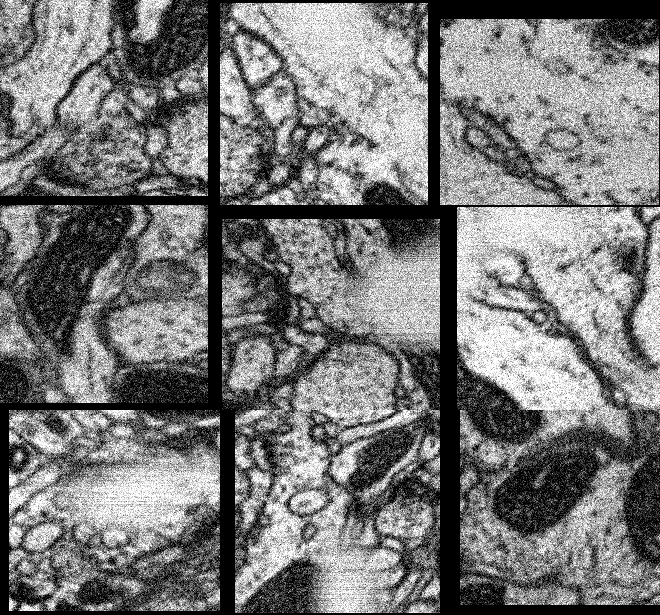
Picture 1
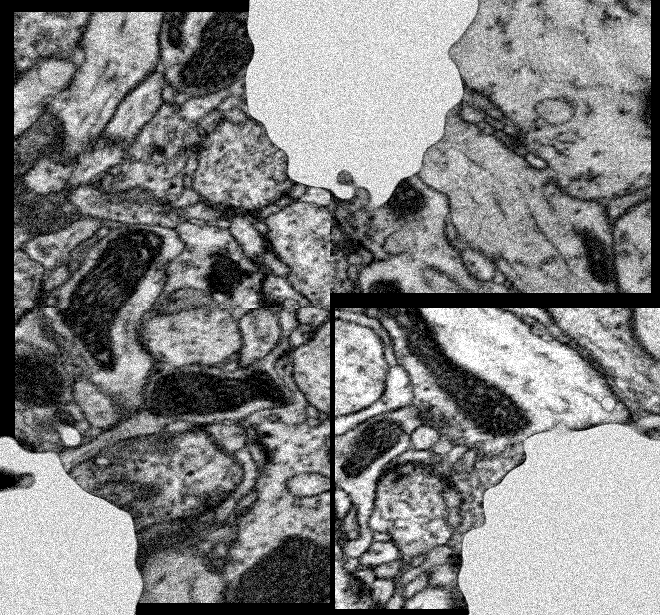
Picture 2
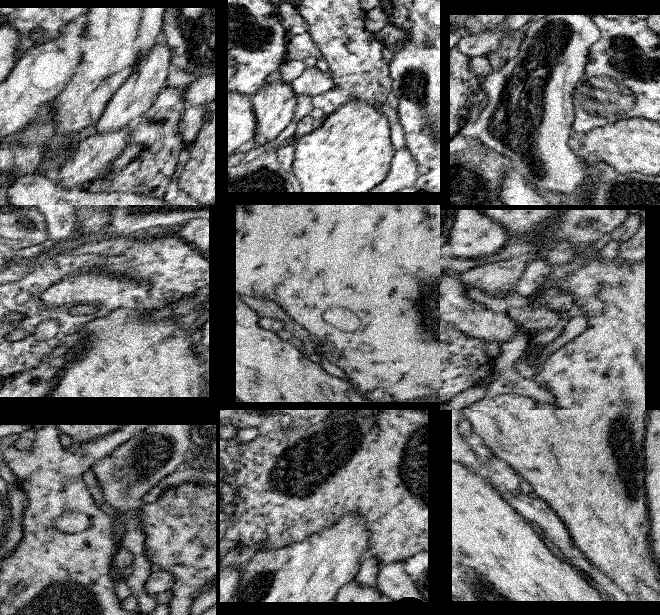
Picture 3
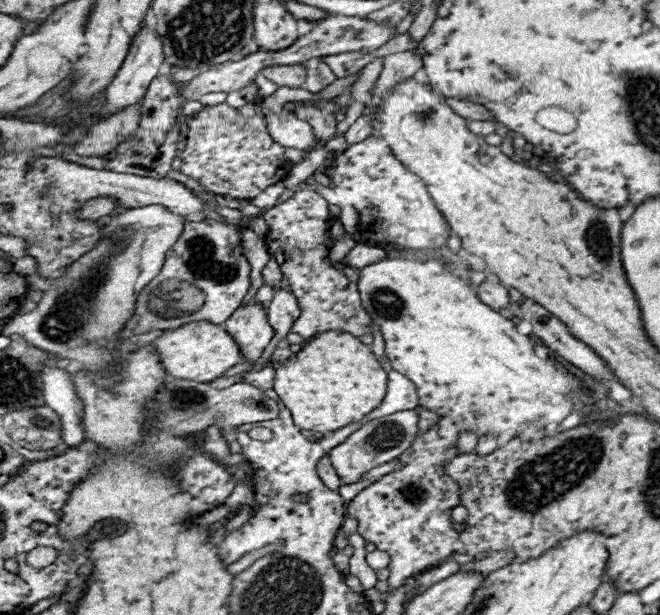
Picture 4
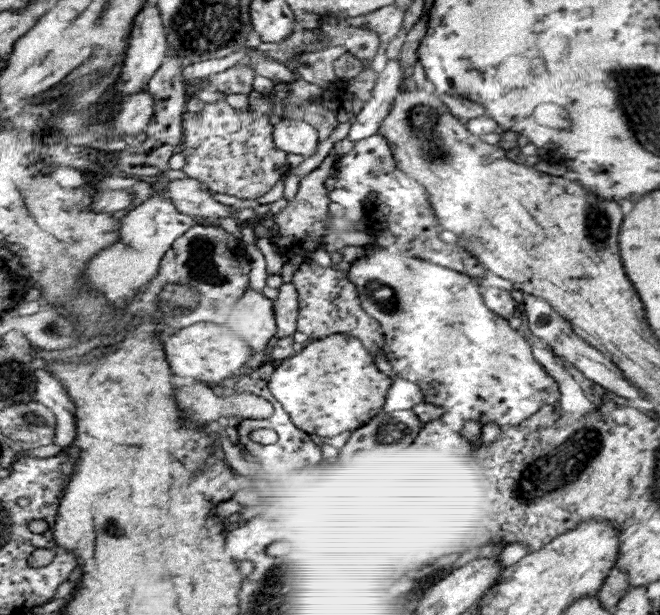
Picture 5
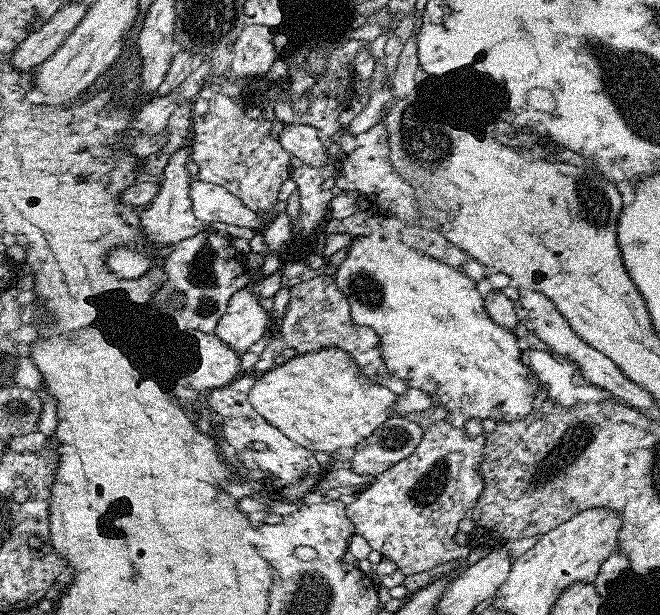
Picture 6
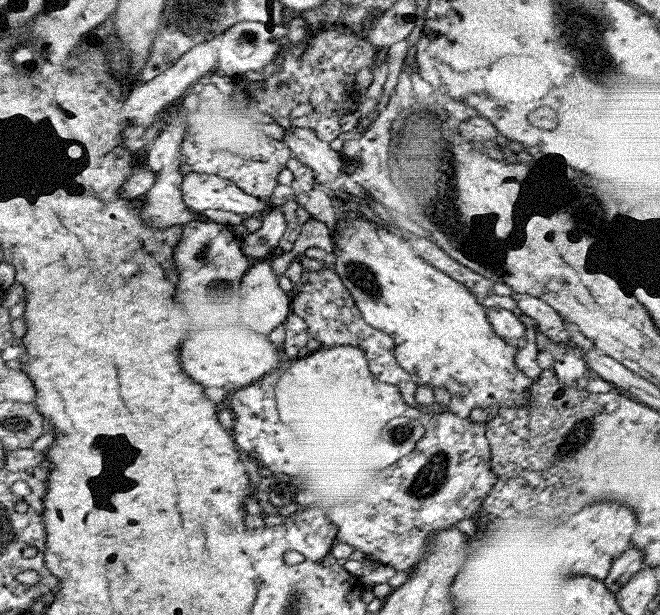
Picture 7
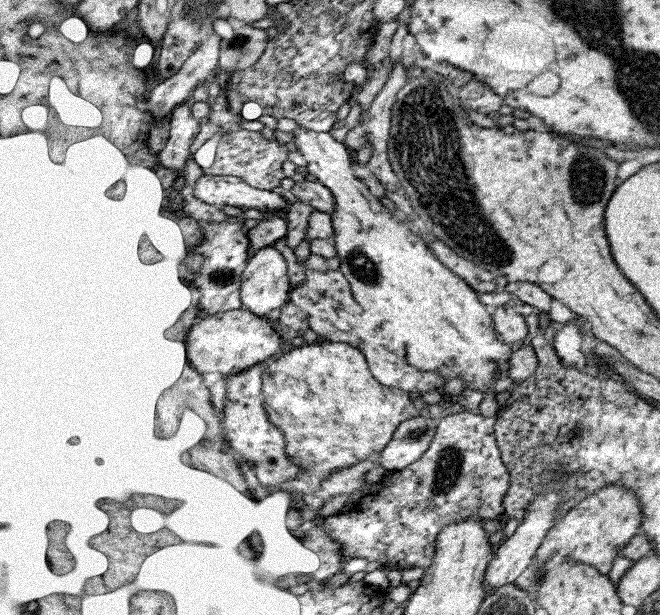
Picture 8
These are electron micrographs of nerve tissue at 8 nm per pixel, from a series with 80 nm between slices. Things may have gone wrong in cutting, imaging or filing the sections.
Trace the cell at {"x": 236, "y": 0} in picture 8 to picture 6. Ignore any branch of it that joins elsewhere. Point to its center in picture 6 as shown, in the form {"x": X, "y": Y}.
{"x": 264, "y": 4}

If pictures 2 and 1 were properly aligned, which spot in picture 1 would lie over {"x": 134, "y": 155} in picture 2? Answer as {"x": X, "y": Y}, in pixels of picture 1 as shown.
{"x": 94, "y": 128}

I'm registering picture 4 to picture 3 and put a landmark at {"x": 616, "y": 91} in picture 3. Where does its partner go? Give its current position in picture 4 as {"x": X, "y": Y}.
{"x": 187, "y": 292}

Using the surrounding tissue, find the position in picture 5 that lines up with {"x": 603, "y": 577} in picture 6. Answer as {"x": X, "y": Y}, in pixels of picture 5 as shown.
{"x": 611, "y": 584}

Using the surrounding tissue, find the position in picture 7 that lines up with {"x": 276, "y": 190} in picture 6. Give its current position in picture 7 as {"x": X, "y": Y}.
{"x": 271, "y": 178}

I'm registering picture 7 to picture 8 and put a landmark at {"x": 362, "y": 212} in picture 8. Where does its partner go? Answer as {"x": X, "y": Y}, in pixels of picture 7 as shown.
{"x": 355, "y": 219}

